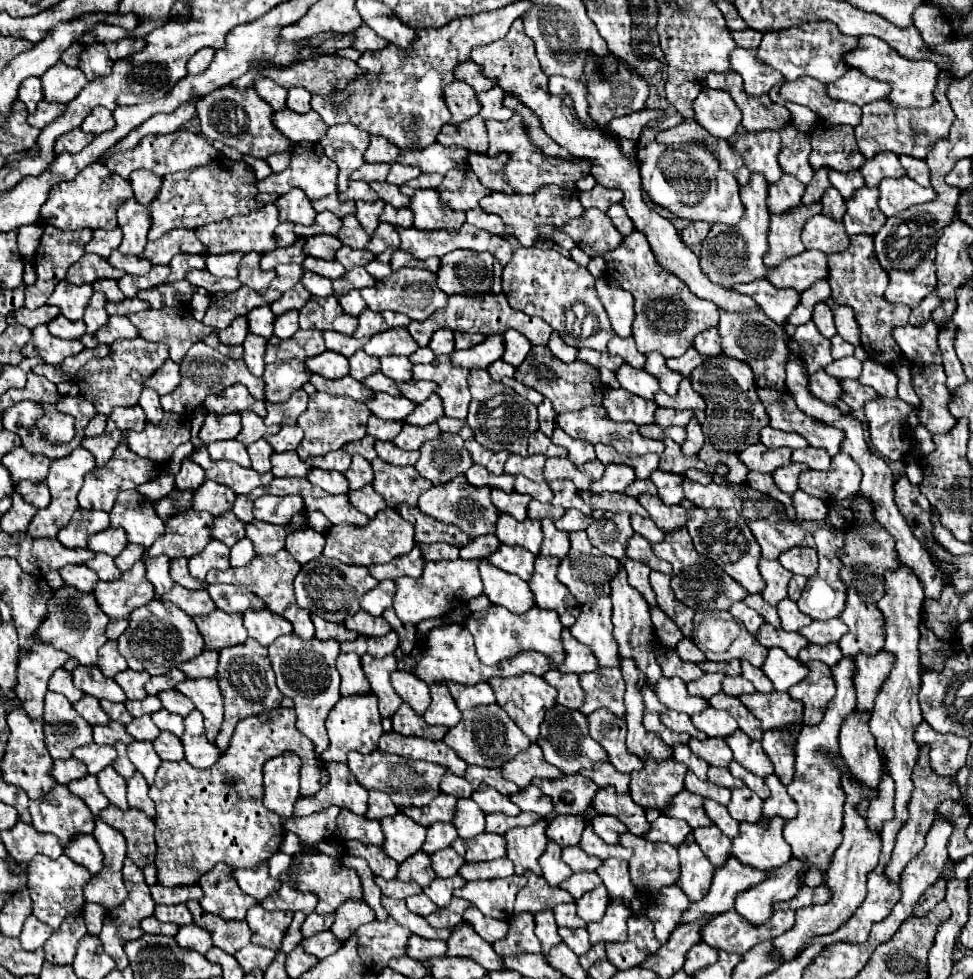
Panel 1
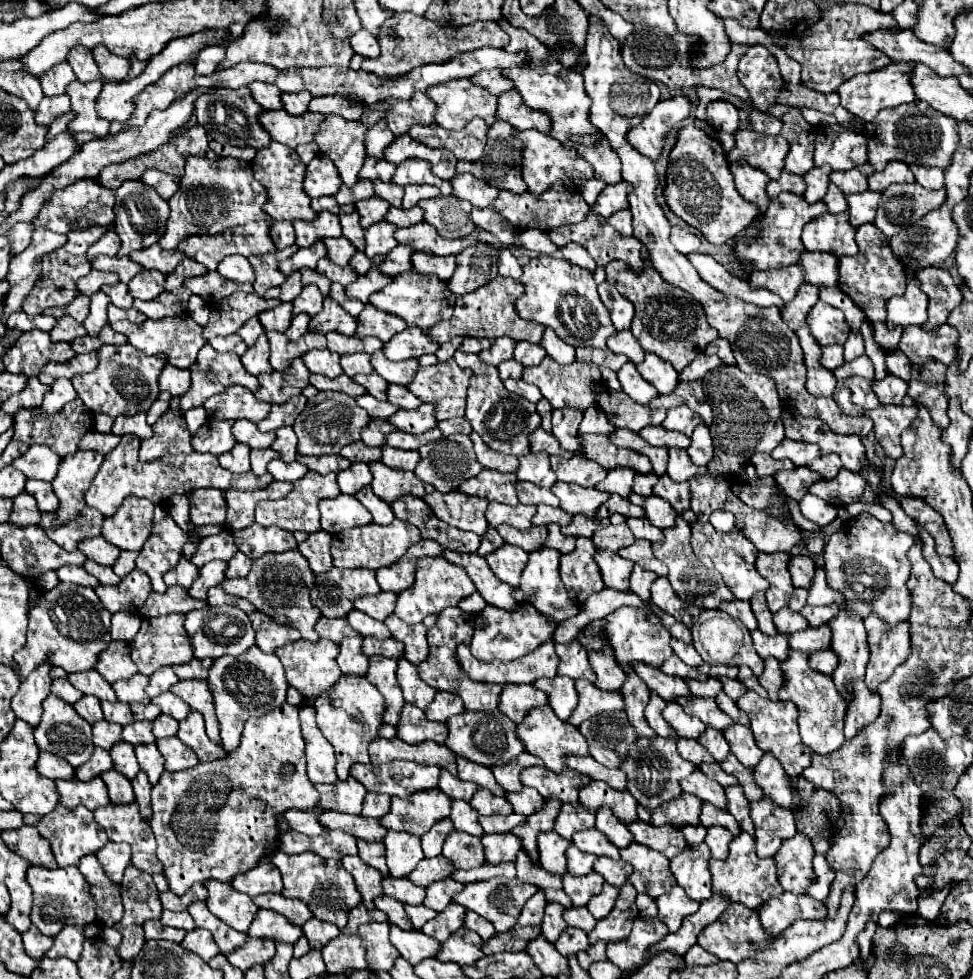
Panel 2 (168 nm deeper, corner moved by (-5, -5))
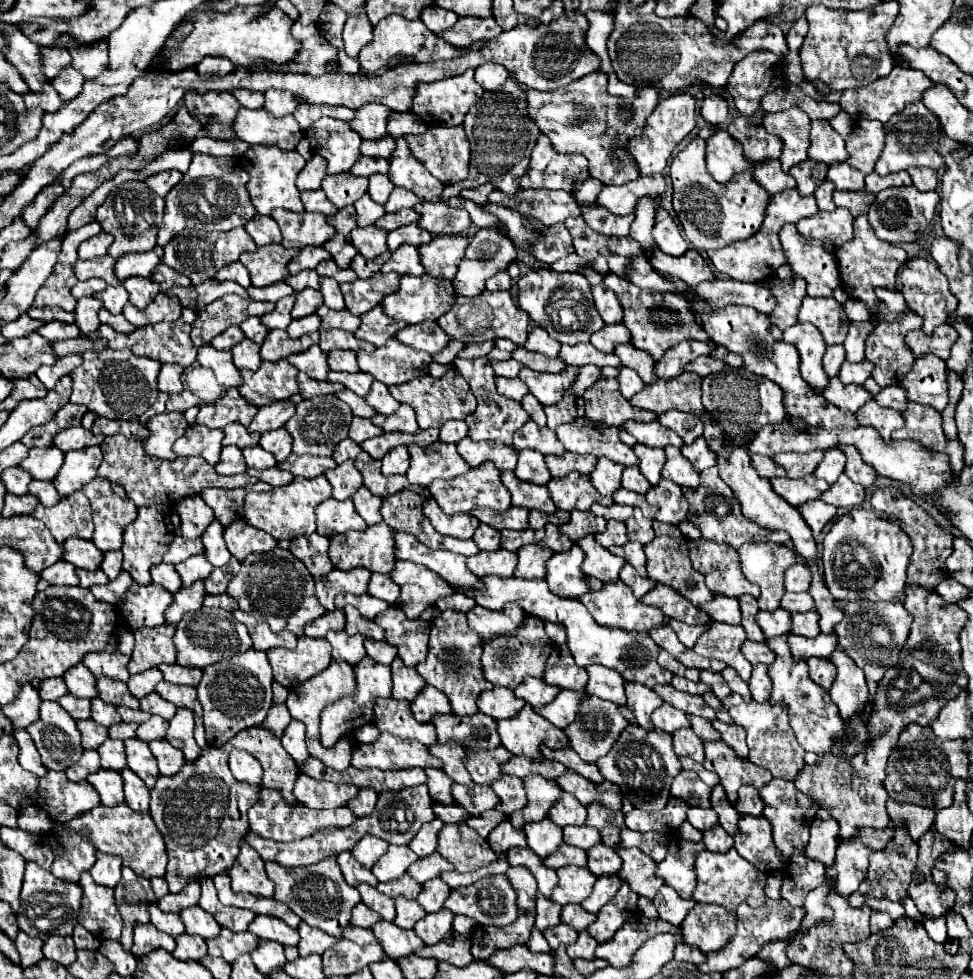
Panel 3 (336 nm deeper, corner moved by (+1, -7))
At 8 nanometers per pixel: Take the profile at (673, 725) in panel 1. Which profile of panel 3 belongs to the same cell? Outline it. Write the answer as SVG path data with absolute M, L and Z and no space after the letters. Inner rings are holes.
M663 703L659 709L653 711L651 721L653 721L653 725L657 729L663 729L667 733L673 733L673 731L677 731L681 727L689 727L687 715L683 711L679 711L679 709L667 705L667 703Z

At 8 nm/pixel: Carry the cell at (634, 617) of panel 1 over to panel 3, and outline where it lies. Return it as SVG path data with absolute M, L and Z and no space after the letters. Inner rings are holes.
M593 535L581 537L575 541L575 545L579 545L585 553L585 561L581 565L583 573L597 577L601 581L615 581L619 577L619 569L625 565L623 557L611 555L605 547L601 547Z

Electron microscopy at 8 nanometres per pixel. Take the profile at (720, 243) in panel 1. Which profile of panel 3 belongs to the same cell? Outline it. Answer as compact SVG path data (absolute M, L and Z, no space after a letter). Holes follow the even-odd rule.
M717 129L707 139L707 171L719 183L727 183L743 169L753 169L753 163L743 157L739 141L735 141L725 129Z

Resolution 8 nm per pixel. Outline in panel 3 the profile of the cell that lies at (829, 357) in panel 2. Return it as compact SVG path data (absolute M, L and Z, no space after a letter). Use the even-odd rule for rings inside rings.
M831 345L831 347L827 347L825 357L823 357L823 369L825 369L825 373L829 377L837 377L843 361L845 361L845 349L843 349L843 345Z

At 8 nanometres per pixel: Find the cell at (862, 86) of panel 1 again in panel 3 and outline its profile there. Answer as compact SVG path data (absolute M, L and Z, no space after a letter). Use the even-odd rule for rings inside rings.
M895 65L893 71L887 77L881 77L879 81L873 81L865 89L847 89L847 93L841 95L841 107L843 111L857 123L863 119L877 119L881 123L887 123L895 113L903 111L907 103L919 101L927 89L931 89L935 83L927 79L927 75L919 69Z

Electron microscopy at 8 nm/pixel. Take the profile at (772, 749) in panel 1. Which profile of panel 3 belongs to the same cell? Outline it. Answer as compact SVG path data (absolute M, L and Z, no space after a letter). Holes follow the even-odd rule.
M745 785L743 789L739 789L739 799L735 803L735 809L741 815L759 817L761 811L763 811L763 801L759 797L759 791L755 787L749 787L749 785Z

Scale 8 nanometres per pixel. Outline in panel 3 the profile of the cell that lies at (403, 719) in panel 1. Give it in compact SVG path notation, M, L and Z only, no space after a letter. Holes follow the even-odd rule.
M377 697L373 707L373 725L379 727L379 731L389 731L401 739L415 739L423 745L433 745L437 741L435 727L431 723L415 721L409 701Z

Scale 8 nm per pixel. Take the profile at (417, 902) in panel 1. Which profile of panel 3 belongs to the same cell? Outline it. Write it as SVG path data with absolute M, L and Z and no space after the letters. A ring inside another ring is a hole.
M395 897L395 925L401 929L413 929L413 925L423 919L427 913L425 909L415 901L415 899L405 899L405 897Z

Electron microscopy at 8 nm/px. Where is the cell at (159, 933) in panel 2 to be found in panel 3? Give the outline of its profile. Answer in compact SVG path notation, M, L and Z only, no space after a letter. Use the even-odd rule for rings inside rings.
M137 923L135 931L133 931L133 947L131 953L135 957L143 957L147 955L151 949L165 949L165 951L173 951L175 949L175 939L171 939L169 935L157 931L157 927L153 927L151 923Z

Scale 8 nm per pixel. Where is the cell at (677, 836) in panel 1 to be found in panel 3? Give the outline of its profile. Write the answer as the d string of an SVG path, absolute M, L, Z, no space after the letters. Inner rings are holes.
M627 827L621 833L621 847L639 847L655 863L663 861L663 857L667 855L667 845L669 845L669 839L663 833L655 833L655 831L635 833Z

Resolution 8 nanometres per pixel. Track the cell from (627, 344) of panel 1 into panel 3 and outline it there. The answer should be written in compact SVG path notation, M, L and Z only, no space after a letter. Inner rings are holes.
M623 323L605 325L603 329L591 335L591 345L603 353L613 353L615 345L629 343L629 341L631 341L631 335L627 333L627 327Z

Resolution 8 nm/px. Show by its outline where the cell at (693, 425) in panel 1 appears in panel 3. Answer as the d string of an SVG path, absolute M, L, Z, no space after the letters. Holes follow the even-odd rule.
M703 437L695 439L691 445L681 447L681 451L683 451L683 457L689 459L691 465L693 465L699 473L705 471L705 469L709 469L709 467L713 467L713 465L717 463L717 455L715 455L715 451L709 449L709 445L705 443Z

